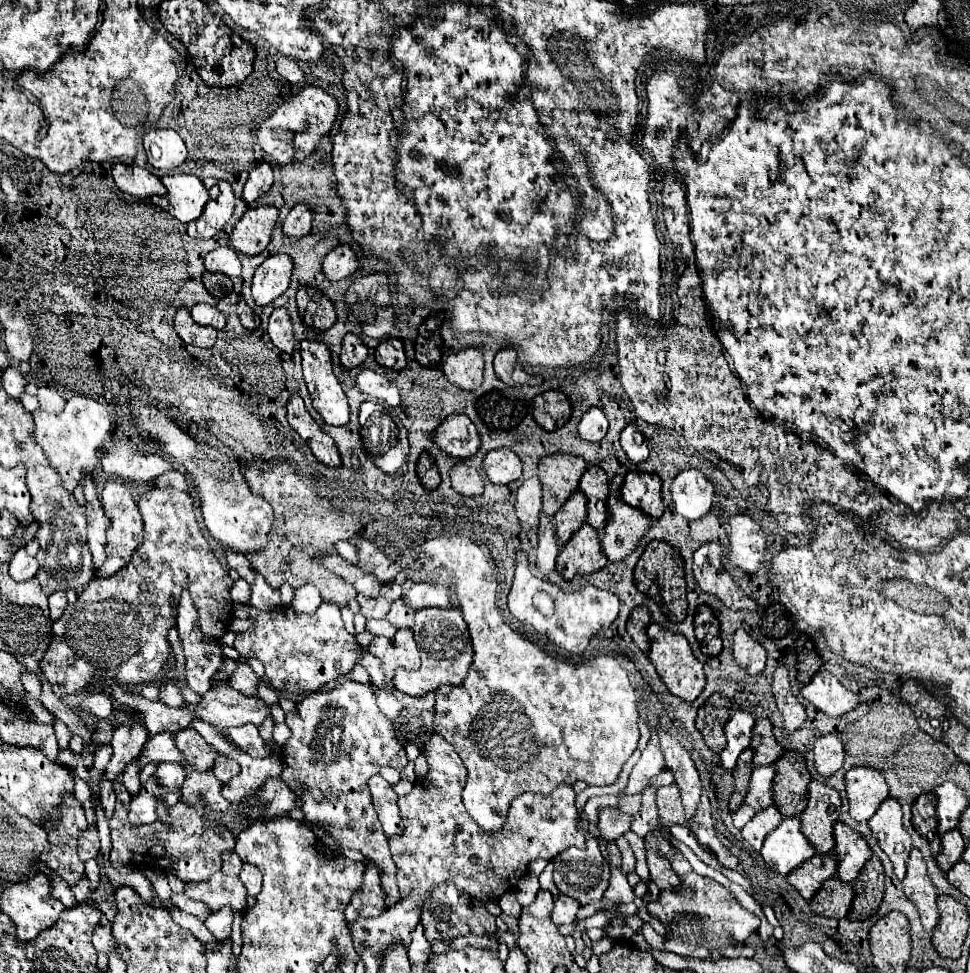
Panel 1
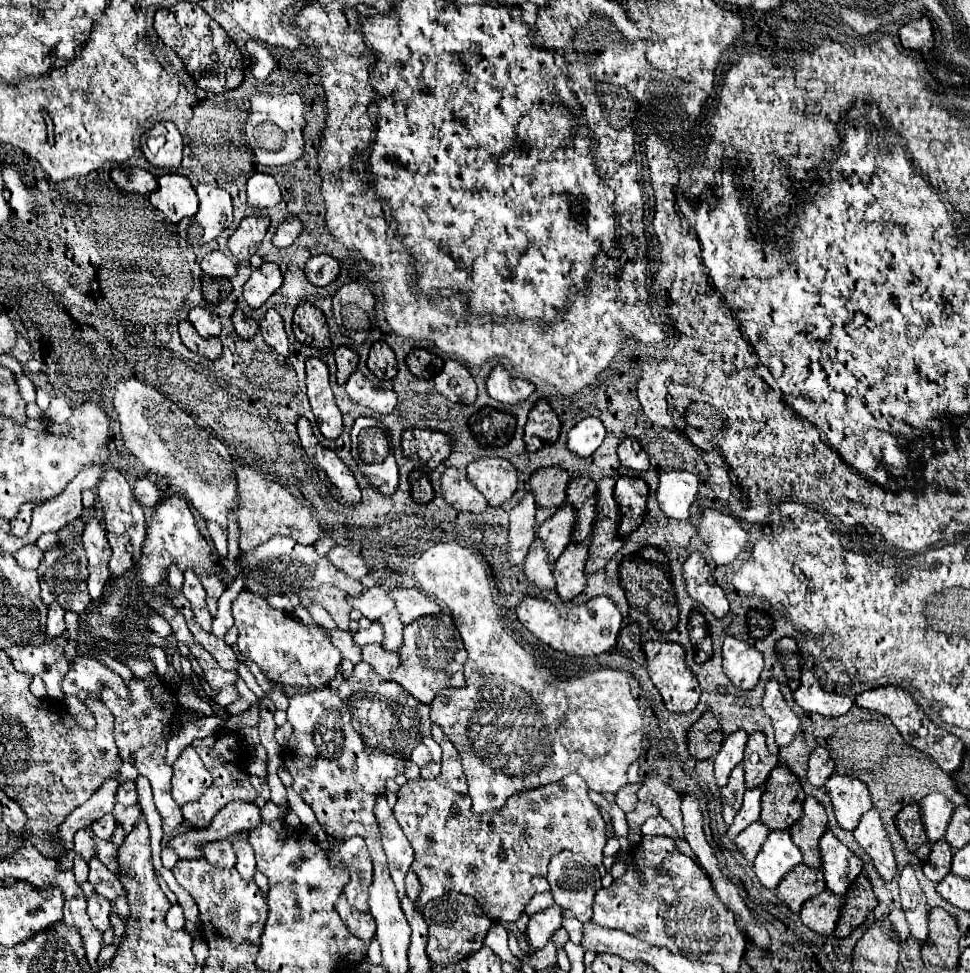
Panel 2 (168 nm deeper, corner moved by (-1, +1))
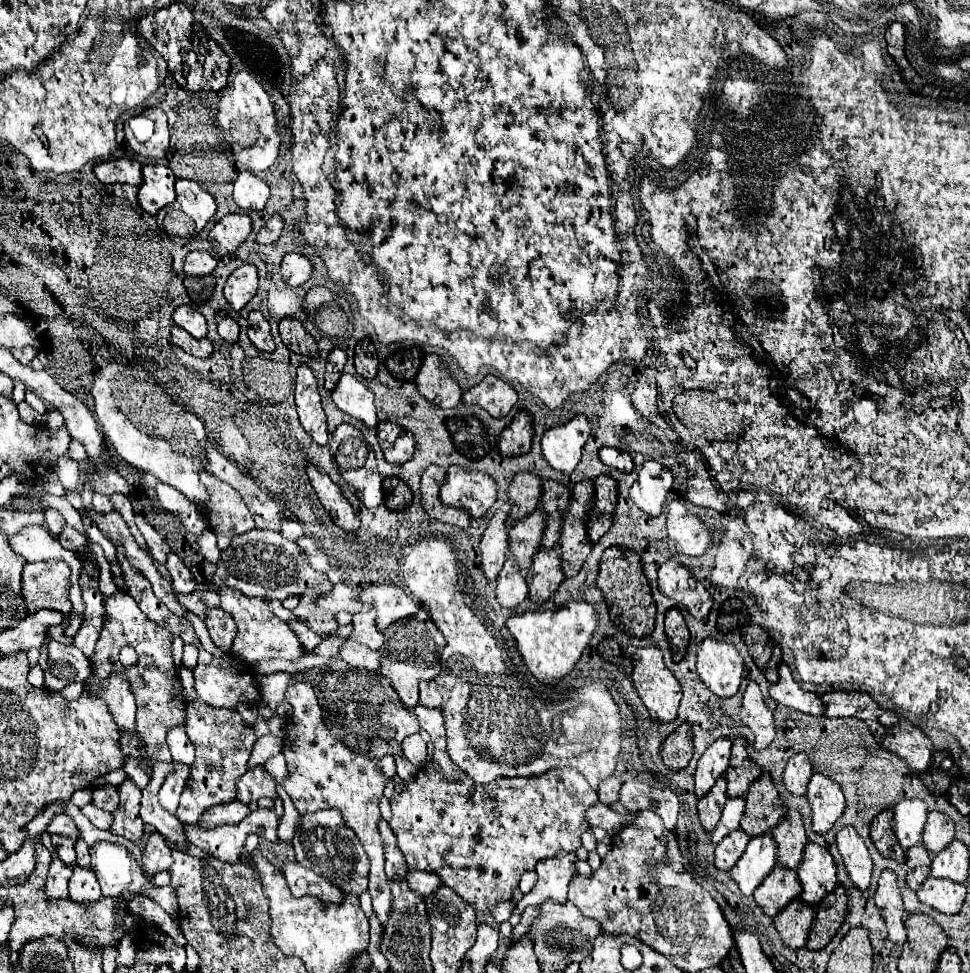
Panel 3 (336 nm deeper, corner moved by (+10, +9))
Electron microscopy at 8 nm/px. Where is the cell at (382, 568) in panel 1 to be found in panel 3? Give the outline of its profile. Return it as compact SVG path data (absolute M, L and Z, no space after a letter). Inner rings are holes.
M303 534L303 538L299 538L299 540L297 540L297 544L299 544L299 548L303 550L303 554L307 556L309 564L311 564L315 570L333 568L333 566L331 566L331 562L329 562L329 556L321 550L321 546L319 546L313 538L309 538L309 536L305 536L305 534Z

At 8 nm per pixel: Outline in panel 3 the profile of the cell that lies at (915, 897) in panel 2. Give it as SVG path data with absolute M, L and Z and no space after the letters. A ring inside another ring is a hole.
M883 870L877 882L875 906L879 908L883 922L889 932L889 940L893 944L905 942L905 926L903 926L903 900L897 888L897 876L893 870Z

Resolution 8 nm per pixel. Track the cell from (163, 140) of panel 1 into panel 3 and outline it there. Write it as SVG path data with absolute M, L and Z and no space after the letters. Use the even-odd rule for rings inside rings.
M147 108L143 110L143 116L151 118L155 122L155 132L147 142L137 142L131 128L125 124L125 140L127 144L141 156L147 158L163 158L169 150L169 130L167 130L167 116L161 108Z

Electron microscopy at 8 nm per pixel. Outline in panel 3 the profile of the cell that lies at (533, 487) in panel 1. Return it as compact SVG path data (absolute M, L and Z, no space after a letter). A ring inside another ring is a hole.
M509 502L503 504L503 508L499 508L493 518L489 520L483 536L481 536L481 568L487 580L497 580L497 572L501 572L505 560L507 560L507 520L509 514Z

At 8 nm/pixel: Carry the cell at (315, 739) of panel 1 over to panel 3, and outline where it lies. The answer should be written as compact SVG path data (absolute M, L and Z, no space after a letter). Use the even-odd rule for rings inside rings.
M315 682L291 684L285 692L285 698L291 702L293 712L287 718L283 744L283 754L289 768L289 774L283 780L283 788L299 812L317 812L327 808L341 810L345 824L353 828L371 860L369 894L373 898L373 910L377 918L381 924L385 924L391 912L391 890L383 870L385 850L377 824L381 820L379 800L383 796L385 782L395 776L395 758L361 756L361 752L353 752L353 748L341 740L341 732L333 732L333 724L325 724L325 688L319 690Z

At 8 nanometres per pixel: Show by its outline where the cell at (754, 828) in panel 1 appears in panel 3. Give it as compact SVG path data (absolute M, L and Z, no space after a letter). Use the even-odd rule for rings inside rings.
M735 830L729 836L725 836L725 840L721 844L717 844L717 848L715 848L715 868L731 870L735 866L735 862L741 858L749 840L751 838L745 836L745 832L741 832L741 830Z

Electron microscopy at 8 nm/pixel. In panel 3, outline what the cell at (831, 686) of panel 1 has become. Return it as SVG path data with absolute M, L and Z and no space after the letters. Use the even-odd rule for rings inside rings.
M787 664L779 666L779 680L771 684L769 696L793 710L801 710L807 714L821 714L821 700L817 694L803 690L795 680Z

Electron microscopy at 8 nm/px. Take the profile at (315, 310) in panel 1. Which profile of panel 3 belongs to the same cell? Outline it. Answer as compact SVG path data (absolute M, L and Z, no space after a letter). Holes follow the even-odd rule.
M283 318L279 322L279 334L281 334L283 344L291 352L303 354L303 356L309 356L309 358L317 358L319 356L315 340L305 332L303 324L297 318Z

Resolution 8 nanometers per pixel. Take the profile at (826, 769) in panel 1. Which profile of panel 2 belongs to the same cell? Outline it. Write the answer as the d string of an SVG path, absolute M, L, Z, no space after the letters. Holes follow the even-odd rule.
M816 746L814 752L810 754L810 762L808 762L808 780L812 786L820 788L826 784L826 780L832 776L834 772L834 760L830 756L830 752L824 746Z

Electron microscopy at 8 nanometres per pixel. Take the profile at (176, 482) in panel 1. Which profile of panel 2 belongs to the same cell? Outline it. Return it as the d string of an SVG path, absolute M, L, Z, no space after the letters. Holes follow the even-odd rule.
M144 476L136 482L134 486L134 496L140 500L142 506L146 508L154 508L160 500L162 500L162 494L164 490L154 482L152 476Z

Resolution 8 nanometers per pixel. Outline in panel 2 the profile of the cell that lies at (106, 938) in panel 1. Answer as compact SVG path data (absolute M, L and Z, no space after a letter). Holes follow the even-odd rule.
M90 896L88 898L88 916L100 932L106 932L110 928L108 912L110 912L110 900L108 898L104 898L104 896Z

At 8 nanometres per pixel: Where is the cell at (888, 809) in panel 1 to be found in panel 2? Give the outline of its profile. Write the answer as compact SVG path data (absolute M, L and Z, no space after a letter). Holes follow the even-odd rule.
M876 808L868 810L860 818L858 828L854 830L854 838L872 856L872 860L884 880L894 880L900 876L900 866L896 864L894 848L888 838L888 830Z

